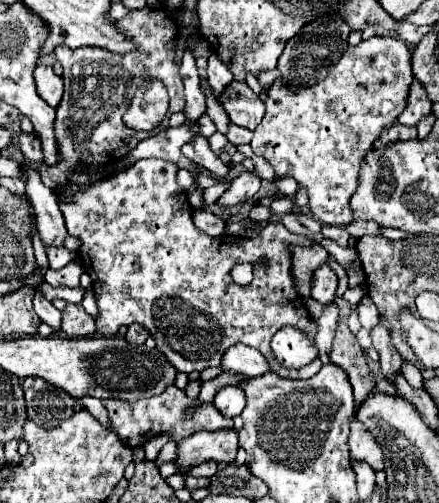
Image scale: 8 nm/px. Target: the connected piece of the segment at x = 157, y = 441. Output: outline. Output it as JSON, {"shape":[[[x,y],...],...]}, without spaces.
{"shape":[[[162,434],[151,438],[144,446],[145,457],[154,460],[158,456],[162,447],[170,440],[168,434]]]}

